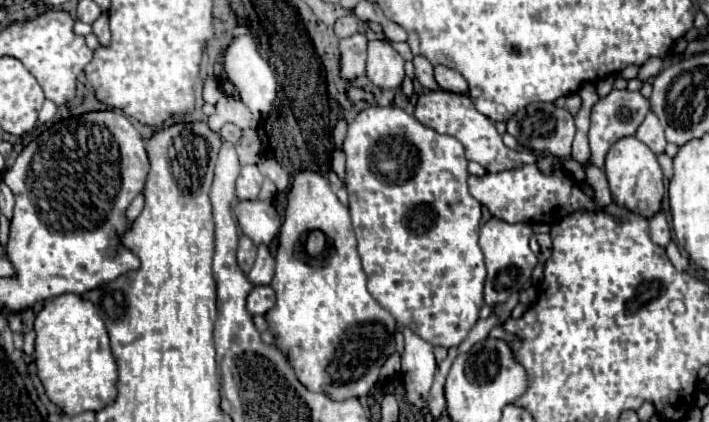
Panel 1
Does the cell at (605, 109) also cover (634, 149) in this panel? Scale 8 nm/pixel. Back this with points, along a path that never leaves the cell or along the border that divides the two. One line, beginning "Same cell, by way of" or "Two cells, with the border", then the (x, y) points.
Two cells, with the border (603, 168), (605, 166), (605, 157), (610, 148), (618, 140), (635, 135)

